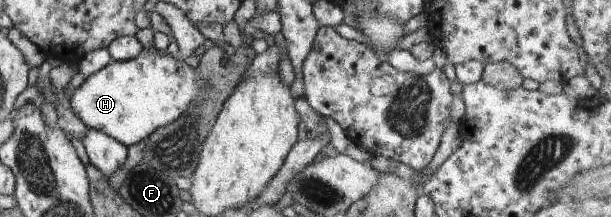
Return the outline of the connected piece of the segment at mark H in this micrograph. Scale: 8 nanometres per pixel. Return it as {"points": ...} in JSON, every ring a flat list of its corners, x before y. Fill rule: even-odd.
{"points":[[145,50,126,61,112,61,100,71,87,77,72,93,70,107,87,128,93,128,114,137,126,148,149,136,186,113,190,103,197,103,203,90,196,69,166,51]]}

